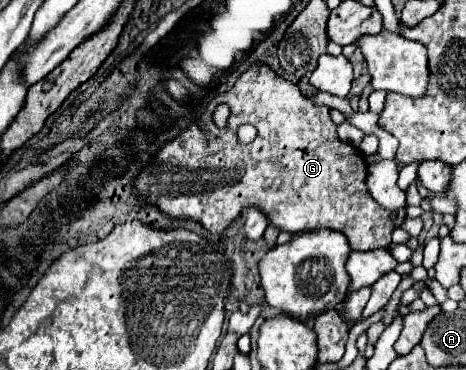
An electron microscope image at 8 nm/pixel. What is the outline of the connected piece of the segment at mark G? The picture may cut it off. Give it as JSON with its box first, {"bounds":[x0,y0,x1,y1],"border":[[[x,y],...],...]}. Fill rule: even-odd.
{"bounds":[136,66,396,250],"border":[[[250,66],[246,74],[242,74],[232,90],[218,94],[210,100],[206,114],[200,124],[192,124],[186,128],[176,140],[168,142],[154,162],[146,166],[136,178],[138,194],[150,202],[156,202],[164,212],[176,218],[194,218],[208,232],[220,234],[224,232],[234,218],[246,206],[258,206],[280,230],[298,234],[316,228],[340,230],[346,234],[352,250],[376,250],[388,248],[392,242],[392,230],[396,228],[390,220],[390,212],[376,204],[366,186],[368,168],[364,164],[362,154],[342,142],[336,134],[336,126],[330,120],[330,108],[314,104],[306,96],[300,94],[298,86],[276,76],[268,66]],[[218,104],[230,106],[228,128],[220,130],[212,122],[212,112]],[[240,124],[252,124],[258,130],[258,136],[250,144],[242,144],[236,138],[236,128]]]}

